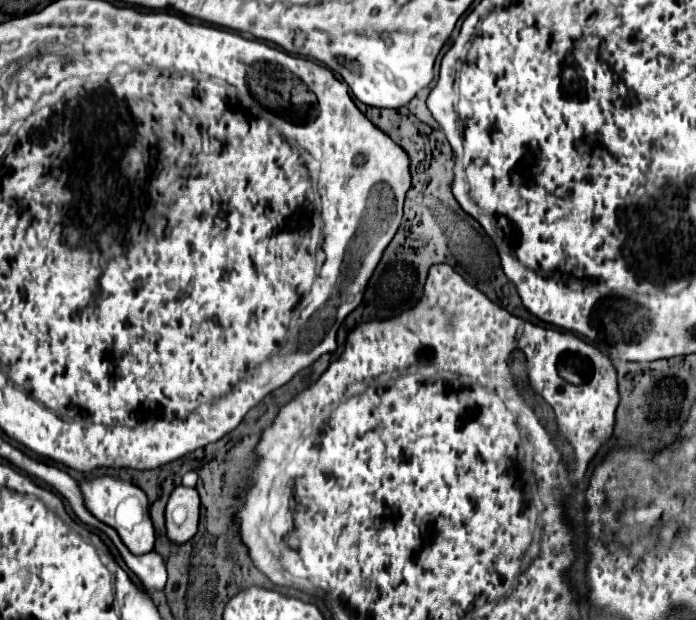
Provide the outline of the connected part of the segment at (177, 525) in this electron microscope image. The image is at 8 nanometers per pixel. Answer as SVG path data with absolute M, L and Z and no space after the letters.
M177 486L165 508L165 528L167 538L175 544L191 540L199 524L199 494L195 488Z

